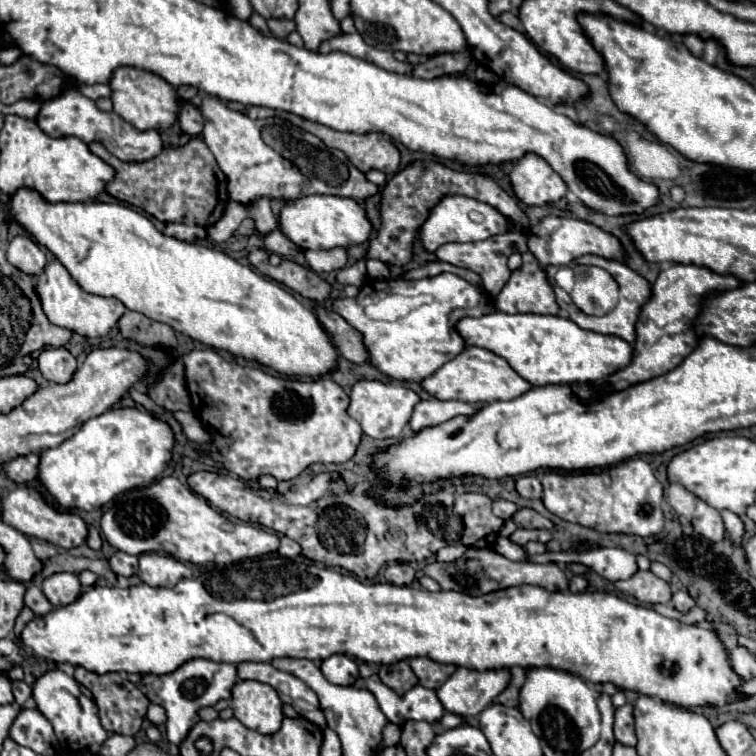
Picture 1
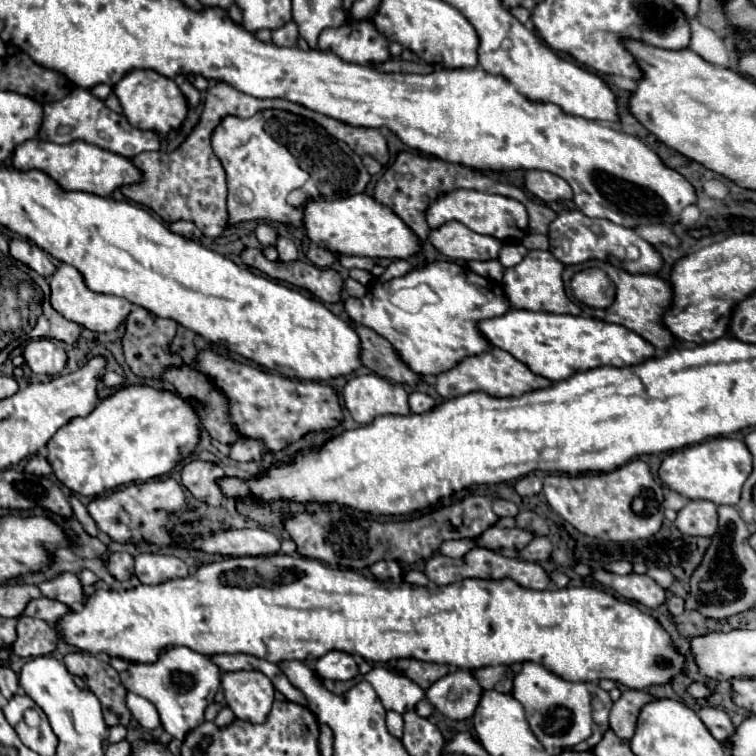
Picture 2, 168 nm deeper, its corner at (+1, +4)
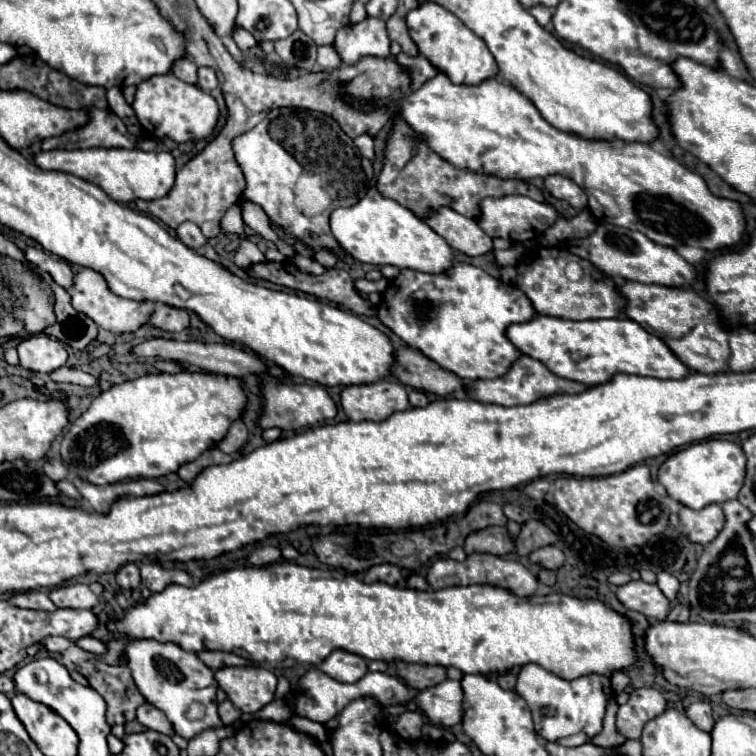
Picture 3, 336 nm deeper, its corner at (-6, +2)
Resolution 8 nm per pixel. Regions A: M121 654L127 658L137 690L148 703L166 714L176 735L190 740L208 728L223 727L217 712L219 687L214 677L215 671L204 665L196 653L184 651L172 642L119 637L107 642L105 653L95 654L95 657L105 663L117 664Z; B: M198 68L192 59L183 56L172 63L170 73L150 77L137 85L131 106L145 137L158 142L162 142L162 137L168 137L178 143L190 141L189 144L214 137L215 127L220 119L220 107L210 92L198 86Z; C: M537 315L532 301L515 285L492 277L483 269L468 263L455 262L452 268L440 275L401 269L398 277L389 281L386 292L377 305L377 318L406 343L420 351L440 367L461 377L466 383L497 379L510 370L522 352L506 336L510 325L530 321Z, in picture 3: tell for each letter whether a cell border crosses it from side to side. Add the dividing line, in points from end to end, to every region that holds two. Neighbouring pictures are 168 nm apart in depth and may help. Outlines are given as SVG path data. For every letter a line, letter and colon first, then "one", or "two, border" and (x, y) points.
A: one
B: two, border (171, 71), (181, 80), (196, 84)
C: one

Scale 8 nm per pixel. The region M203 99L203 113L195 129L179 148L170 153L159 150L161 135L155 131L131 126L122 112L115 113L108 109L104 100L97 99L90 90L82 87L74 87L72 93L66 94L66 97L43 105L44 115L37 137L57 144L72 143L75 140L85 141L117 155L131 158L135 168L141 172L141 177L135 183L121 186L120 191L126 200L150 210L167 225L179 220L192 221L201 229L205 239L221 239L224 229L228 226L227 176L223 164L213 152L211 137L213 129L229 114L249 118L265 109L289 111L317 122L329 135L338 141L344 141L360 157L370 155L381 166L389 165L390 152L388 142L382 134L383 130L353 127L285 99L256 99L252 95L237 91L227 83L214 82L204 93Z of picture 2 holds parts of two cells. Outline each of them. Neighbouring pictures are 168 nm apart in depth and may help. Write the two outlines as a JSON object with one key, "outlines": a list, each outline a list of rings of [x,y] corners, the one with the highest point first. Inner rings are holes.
{"outlines":[[[[214,82],[204,93],[203,99],[205,105],[203,105],[201,119],[189,137],[173,152],[157,150],[139,153],[131,158],[135,168],[141,172],[141,177],[135,183],[121,186],[120,191],[126,200],[150,210],[167,225],[179,220],[192,221],[201,229],[205,239],[208,237],[221,239],[224,229],[228,226],[227,176],[223,164],[213,152],[211,137],[213,129],[229,114],[249,118],[265,109],[289,111],[294,115],[317,122],[318,125],[325,128],[329,135],[338,141],[344,141],[360,157],[370,155],[381,166],[389,165],[390,152],[388,142],[382,134],[383,130],[353,127],[285,99],[256,99],[252,95],[237,91],[227,83]]],[[[74,87],[72,93],[66,94],[59,101],[43,105],[43,119],[37,137],[57,144],[72,143],[80,140],[92,143],[117,155],[133,158],[143,152],[159,150],[161,135],[155,131],[136,129],[131,126],[122,112],[115,113],[104,100],[97,99],[90,90]]]]}

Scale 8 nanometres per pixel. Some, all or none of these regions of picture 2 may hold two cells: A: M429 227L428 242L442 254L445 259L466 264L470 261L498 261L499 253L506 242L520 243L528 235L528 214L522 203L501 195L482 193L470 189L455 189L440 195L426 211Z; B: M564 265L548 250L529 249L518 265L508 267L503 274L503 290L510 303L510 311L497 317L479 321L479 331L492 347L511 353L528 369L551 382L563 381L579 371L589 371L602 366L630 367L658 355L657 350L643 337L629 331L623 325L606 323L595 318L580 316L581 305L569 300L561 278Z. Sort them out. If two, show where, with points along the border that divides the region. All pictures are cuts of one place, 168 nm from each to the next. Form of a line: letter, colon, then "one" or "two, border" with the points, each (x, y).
A: two, border (430, 230), (449, 220), (458, 220), (475, 232), (489, 234), (504, 242)
B: two, border (510, 309), (568, 313), (579, 316)

